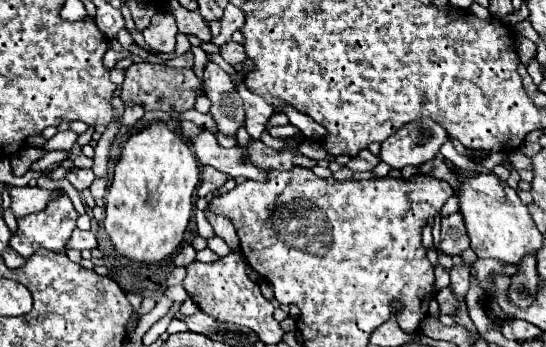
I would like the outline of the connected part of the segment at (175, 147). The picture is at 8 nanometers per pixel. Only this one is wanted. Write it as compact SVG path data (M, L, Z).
M152 122L142 130L130 134L126 140L120 160L114 166L114 178L106 192L106 218L104 228L114 242L116 254L128 260L142 262L160 262L168 258L182 242L184 230L192 214L192 194L200 184L200 166L198 160L186 142L186 138L170 128L166 122Z

